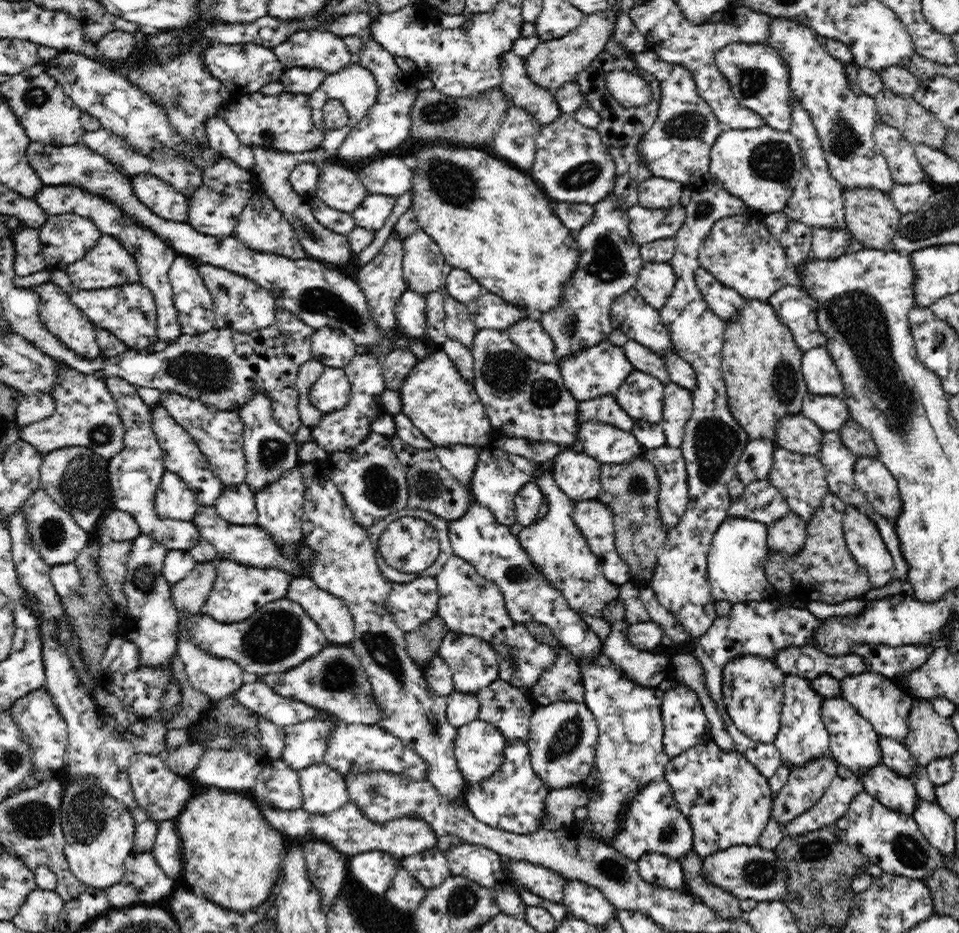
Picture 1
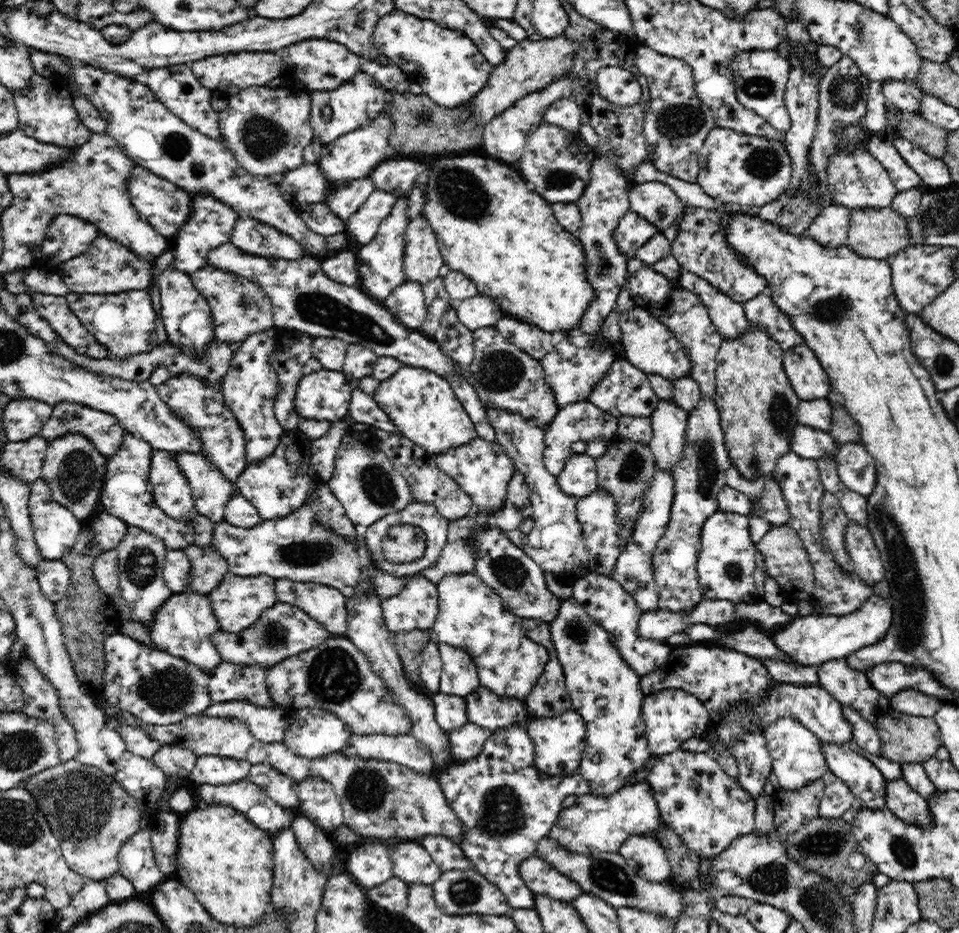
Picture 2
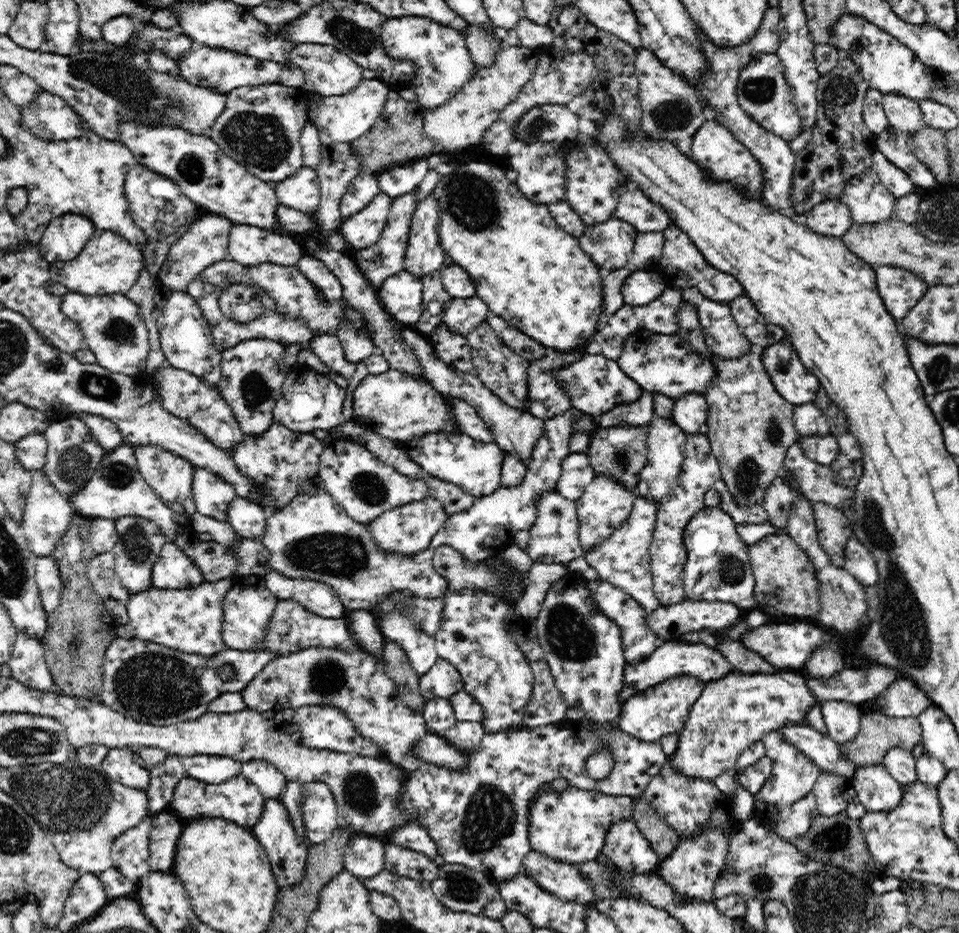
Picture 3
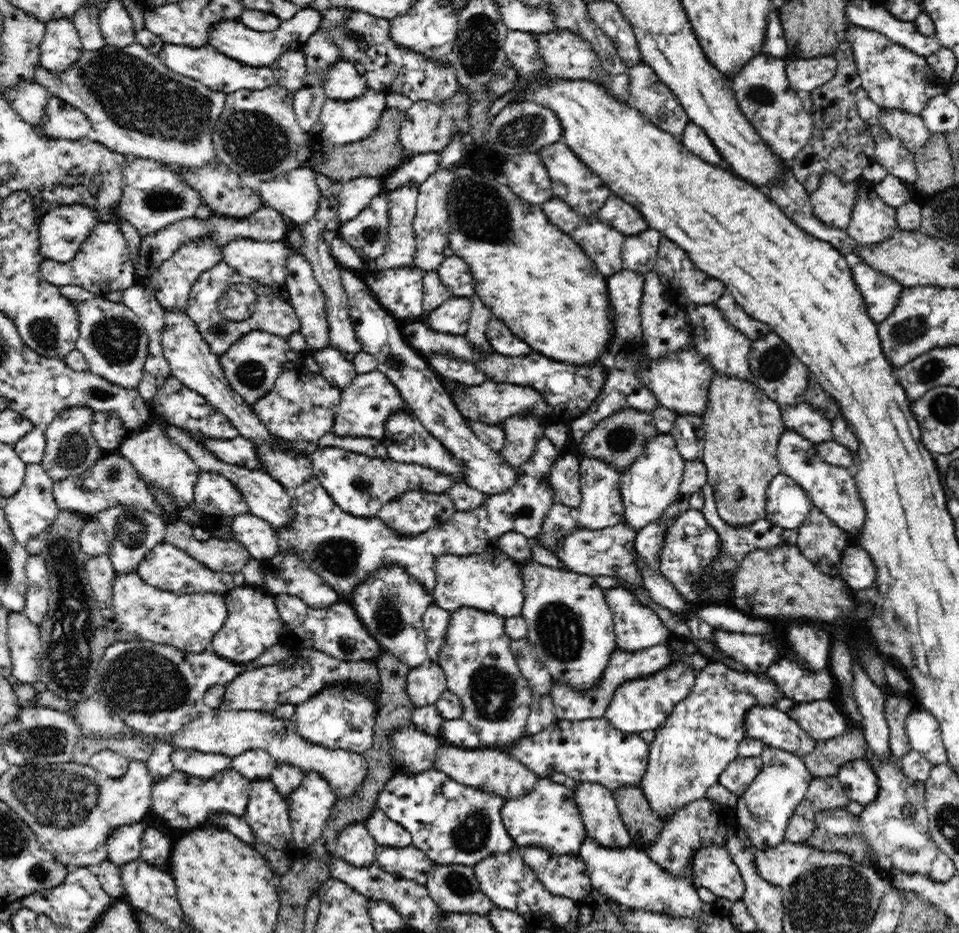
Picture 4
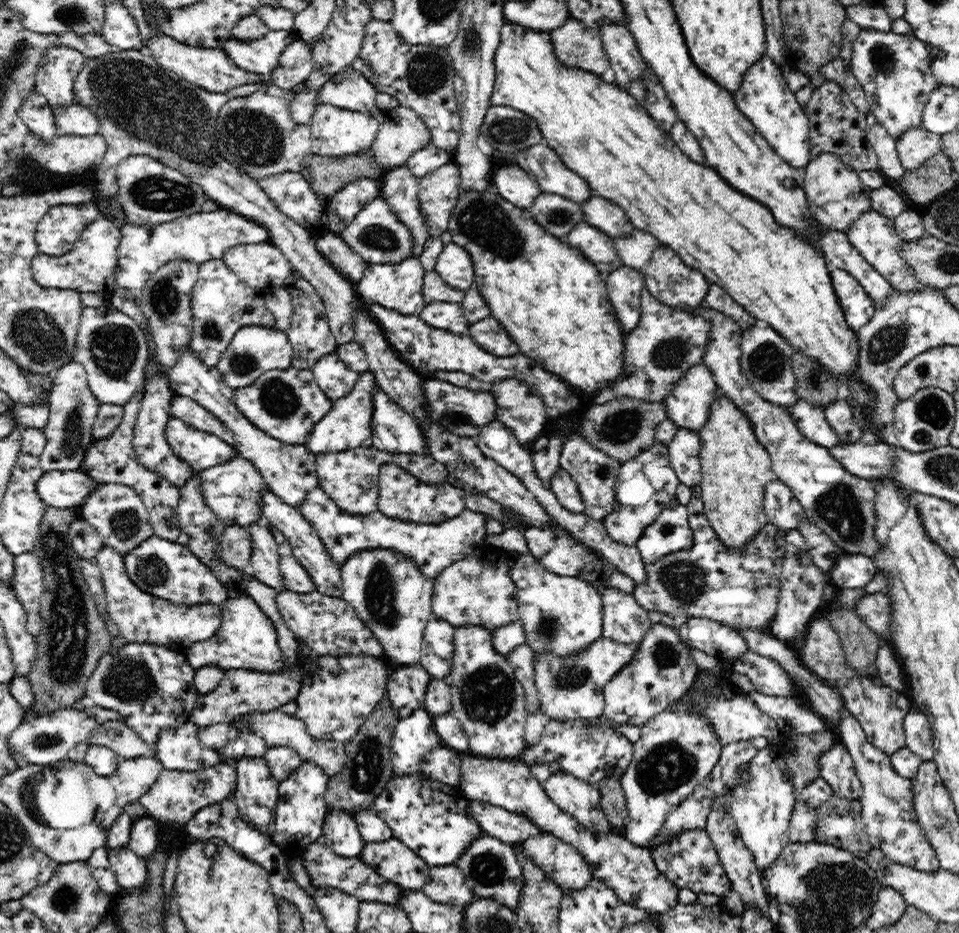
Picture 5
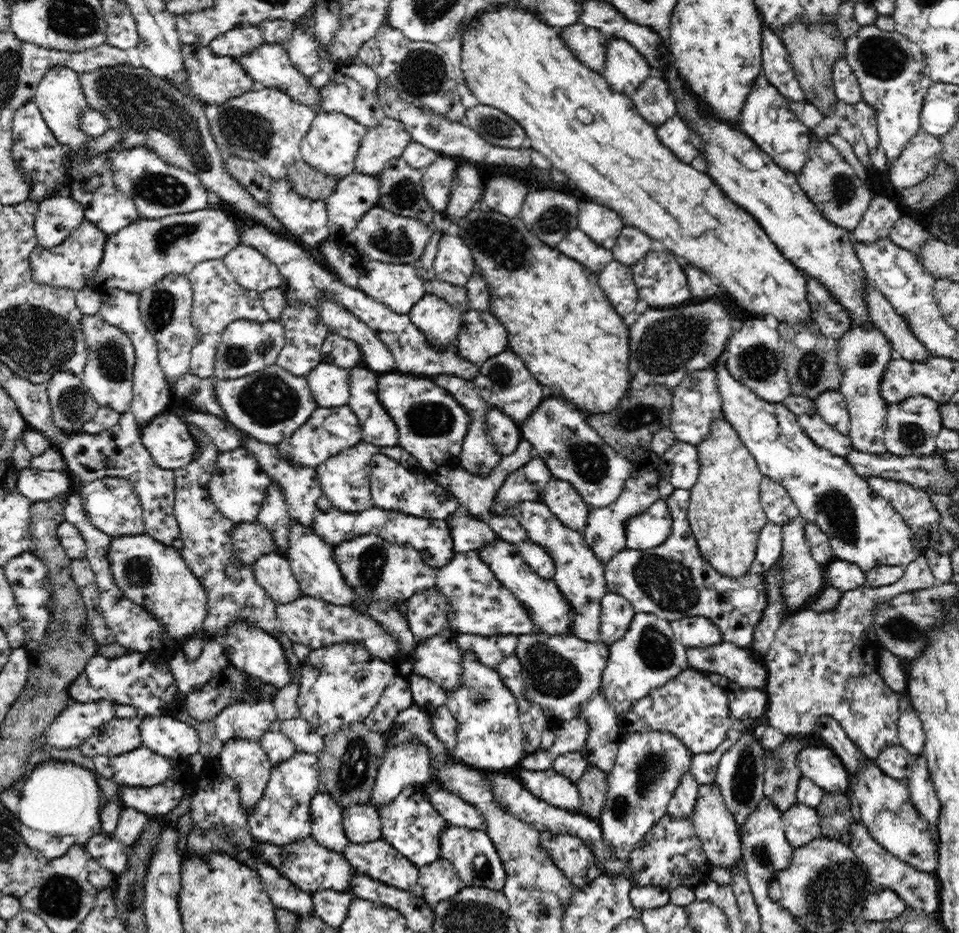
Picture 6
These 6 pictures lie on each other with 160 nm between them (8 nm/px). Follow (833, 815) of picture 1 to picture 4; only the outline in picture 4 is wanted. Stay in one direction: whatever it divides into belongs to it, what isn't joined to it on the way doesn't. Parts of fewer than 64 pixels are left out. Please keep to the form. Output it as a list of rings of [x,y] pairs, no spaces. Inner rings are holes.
[[[837,775],[814,777],[809,782],[805,800],[811,803],[817,815],[850,802]]]

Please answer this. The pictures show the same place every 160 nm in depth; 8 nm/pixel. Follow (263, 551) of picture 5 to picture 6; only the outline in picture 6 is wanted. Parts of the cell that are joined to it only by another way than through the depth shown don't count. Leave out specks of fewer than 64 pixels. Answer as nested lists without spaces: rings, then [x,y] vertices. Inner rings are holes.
[[[268,554],[258,558],[251,567],[257,584],[262,586],[277,604],[290,604],[302,597],[303,593],[287,558]]]

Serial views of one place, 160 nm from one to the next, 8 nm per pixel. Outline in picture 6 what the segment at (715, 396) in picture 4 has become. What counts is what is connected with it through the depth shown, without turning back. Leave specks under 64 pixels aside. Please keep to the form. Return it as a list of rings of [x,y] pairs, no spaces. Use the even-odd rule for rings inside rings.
[[[721,417],[712,422],[708,436],[697,446],[699,475],[690,491],[688,525],[696,539],[698,551],[718,574],[740,579],[755,562],[759,534],[769,523],[760,502],[760,483],[765,476],[754,457]]]

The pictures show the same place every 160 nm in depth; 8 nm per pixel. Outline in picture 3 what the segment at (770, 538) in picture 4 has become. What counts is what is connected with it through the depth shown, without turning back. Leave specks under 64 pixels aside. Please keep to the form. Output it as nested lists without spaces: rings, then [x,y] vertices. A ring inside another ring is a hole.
[[[722,479],[717,480],[713,484],[713,487],[723,495],[719,504],[720,510],[730,514],[734,525],[763,524],[769,522],[769,516],[762,503],[754,504],[754,506],[737,506],[728,495],[728,487]]]

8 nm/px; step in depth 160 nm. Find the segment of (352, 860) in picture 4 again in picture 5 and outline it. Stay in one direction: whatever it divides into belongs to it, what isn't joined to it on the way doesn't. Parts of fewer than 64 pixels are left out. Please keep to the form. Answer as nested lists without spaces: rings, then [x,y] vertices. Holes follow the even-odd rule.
[[[329,809],[322,823],[320,841],[344,858],[358,857],[366,844],[351,815],[340,809]]]

